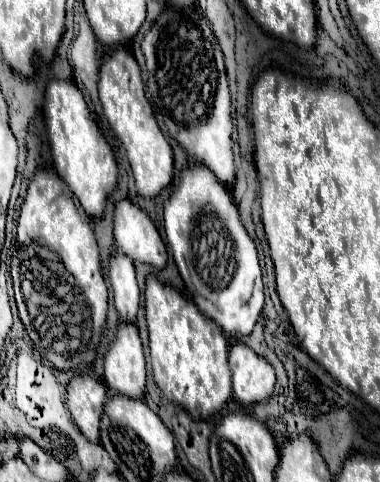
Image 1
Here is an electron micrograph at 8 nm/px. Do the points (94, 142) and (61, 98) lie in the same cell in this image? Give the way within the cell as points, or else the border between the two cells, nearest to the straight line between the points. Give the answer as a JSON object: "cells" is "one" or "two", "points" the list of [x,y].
{"cells":"one","points":[[78,117]]}

